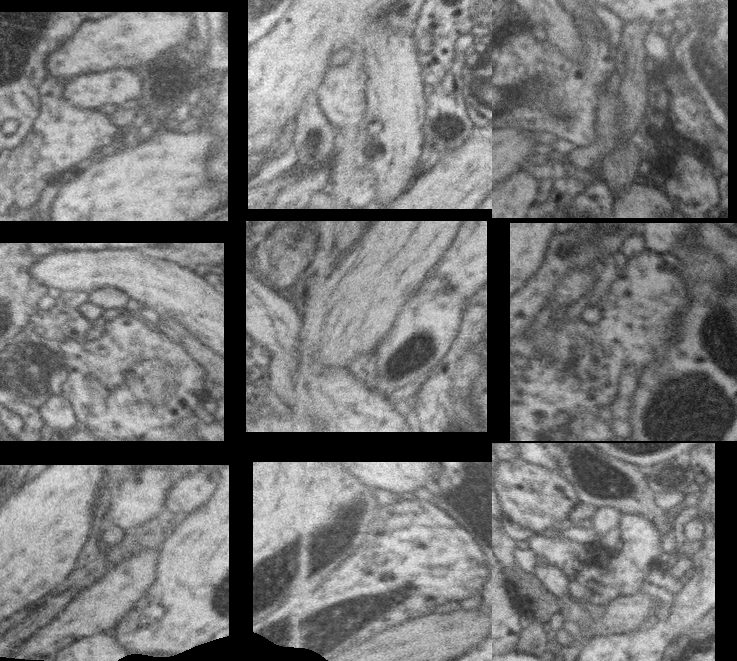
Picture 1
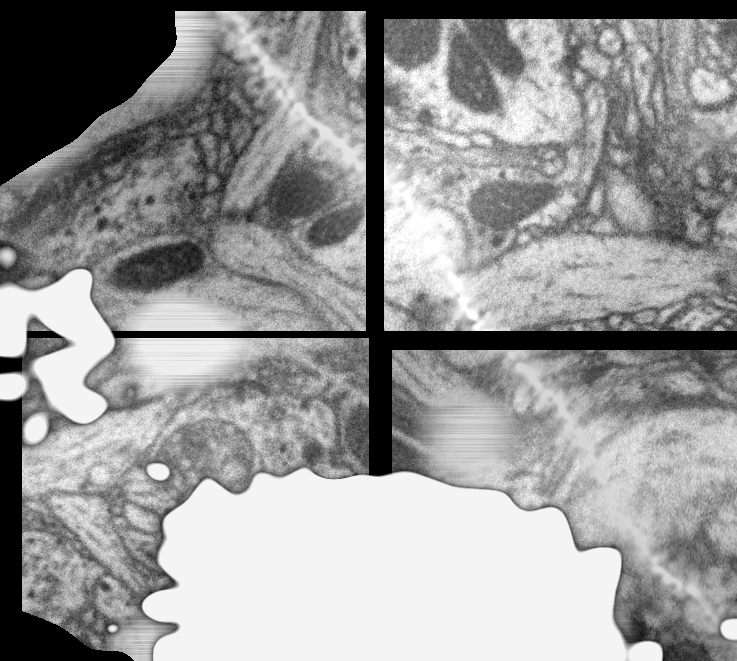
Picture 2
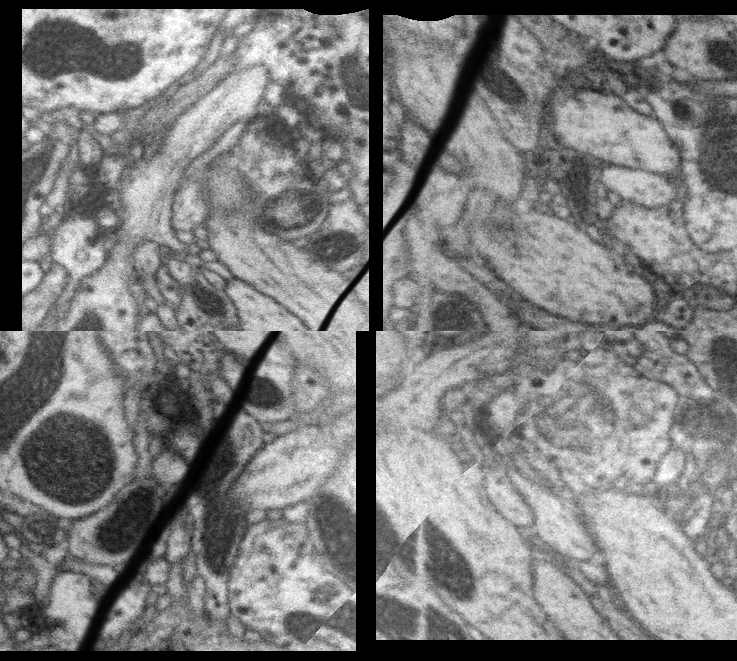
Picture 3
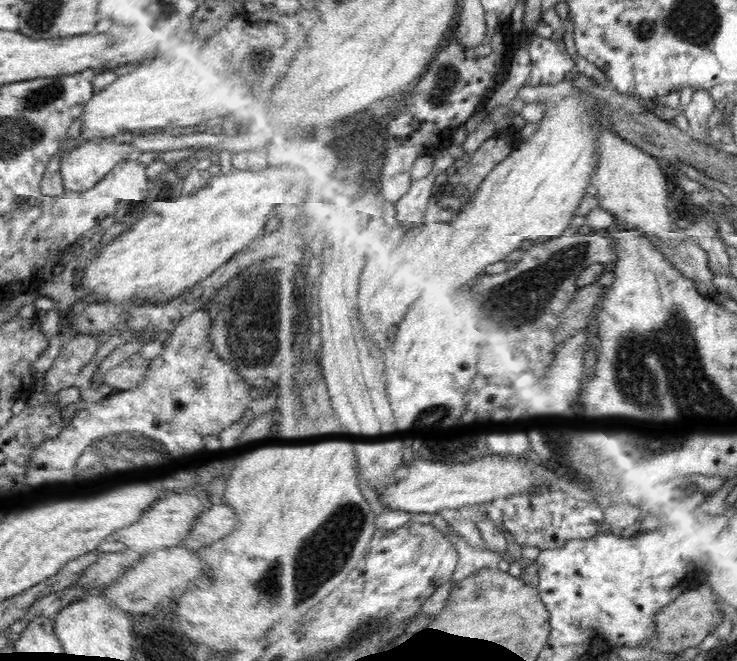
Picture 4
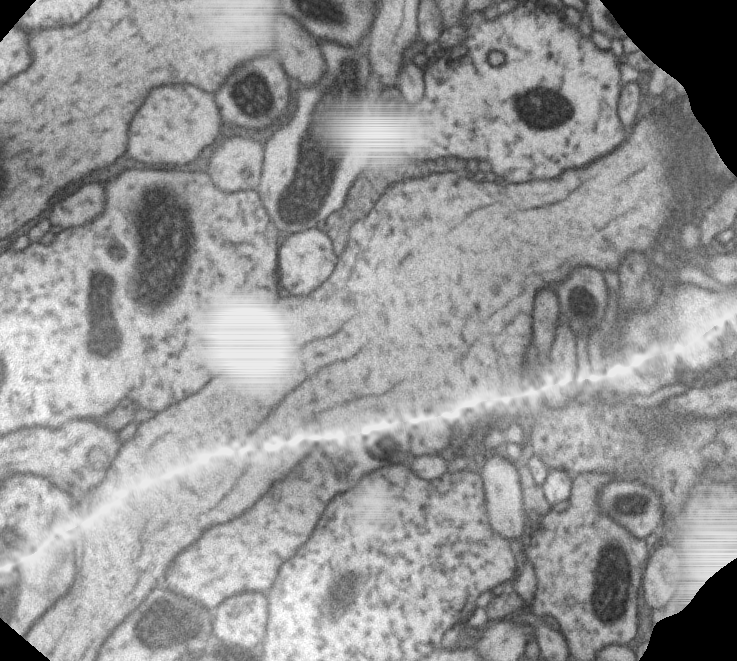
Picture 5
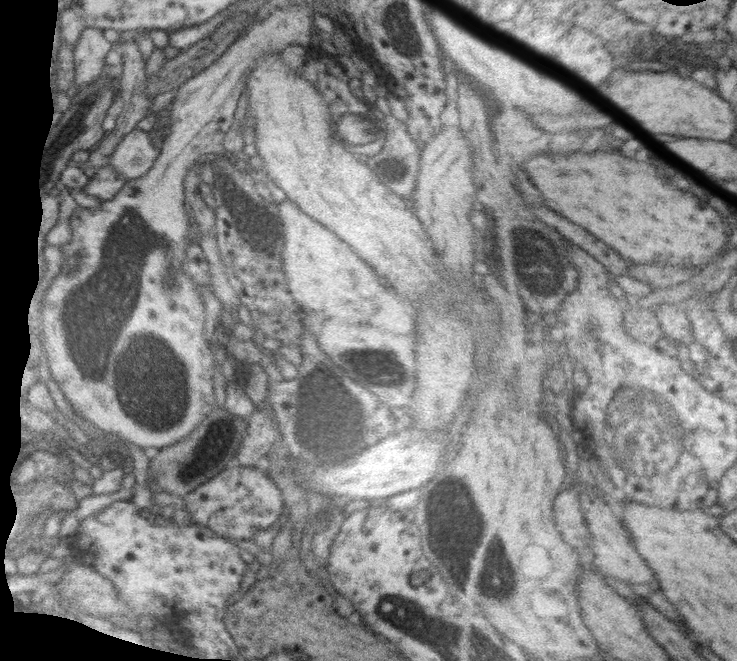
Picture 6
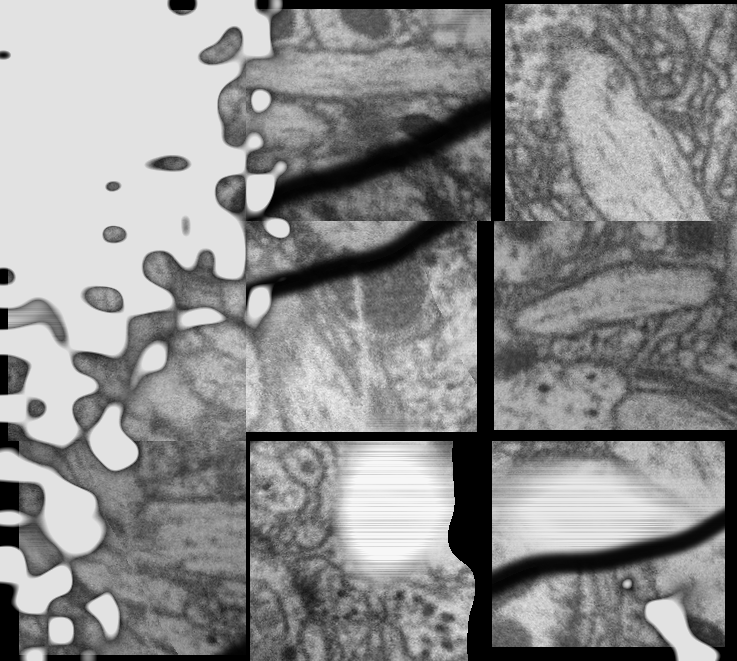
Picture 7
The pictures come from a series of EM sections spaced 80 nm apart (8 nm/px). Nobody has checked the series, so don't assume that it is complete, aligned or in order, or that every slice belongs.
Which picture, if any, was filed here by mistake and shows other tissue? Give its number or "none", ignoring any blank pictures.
5

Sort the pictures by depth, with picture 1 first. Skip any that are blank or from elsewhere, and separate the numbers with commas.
1, 3, 6, 4, 2, 7

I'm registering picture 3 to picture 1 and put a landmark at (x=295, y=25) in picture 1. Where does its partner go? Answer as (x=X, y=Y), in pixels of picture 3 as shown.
(x=488, y=130)

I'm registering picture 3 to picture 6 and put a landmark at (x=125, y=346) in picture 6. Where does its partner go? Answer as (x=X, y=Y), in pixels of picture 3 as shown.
(x=36, y=426)

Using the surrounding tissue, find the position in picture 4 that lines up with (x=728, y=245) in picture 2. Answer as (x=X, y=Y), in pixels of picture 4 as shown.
(x=631, y=72)

